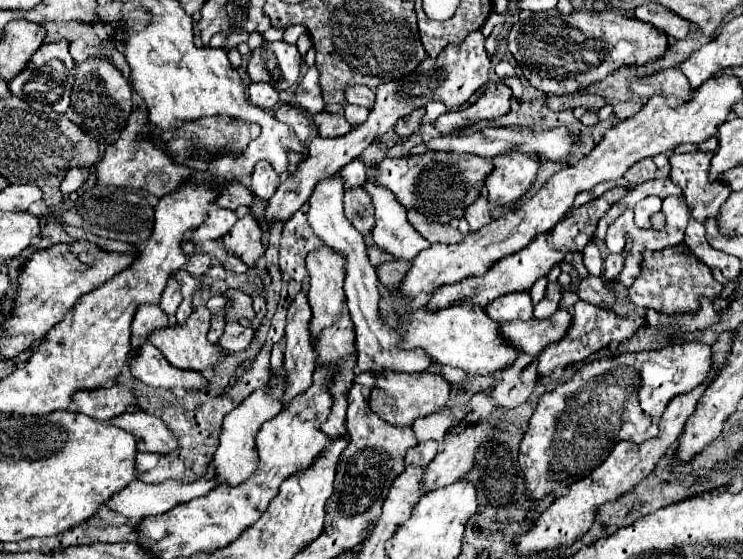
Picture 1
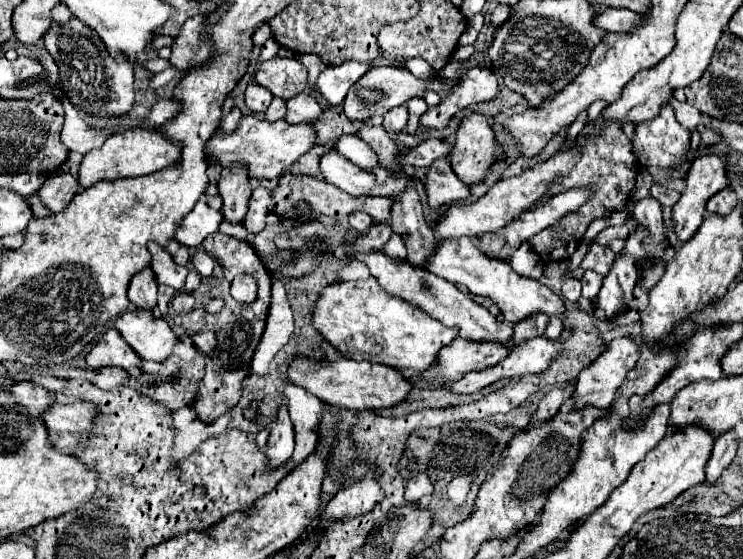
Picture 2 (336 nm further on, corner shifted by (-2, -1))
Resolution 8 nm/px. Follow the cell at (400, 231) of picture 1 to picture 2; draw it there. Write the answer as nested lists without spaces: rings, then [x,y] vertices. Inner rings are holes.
[[[461,236],[461,240],[441,240],[437,244],[437,248],[433,250],[433,256],[429,256],[429,264],[425,264],[425,270],[429,270],[453,284],[469,288],[471,294],[491,298],[499,306],[499,310],[505,314],[505,322],[511,322],[511,324],[515,324],[531,314],[537,314],[537,312],[545,312],[547,316],[563,314],[563,300],[553,290],[543,286],[539,280],[517,274],[511,268],[511,264],[507,264],[503,260],[487,258],[473,244],[473,240],[469,236]]]

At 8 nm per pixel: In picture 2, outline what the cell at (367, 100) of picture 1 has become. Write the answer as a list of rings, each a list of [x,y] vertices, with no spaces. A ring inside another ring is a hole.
[[[301,54],[299,60],[303,62],[303,66],[305,66],[307,72],[309,72],[309,86],[315,90],[315,88],[317,88],[317,78],[319,78],[321,70],[327,68],[327,66],[323,64],[323,60],[321,60],[317,54]]]

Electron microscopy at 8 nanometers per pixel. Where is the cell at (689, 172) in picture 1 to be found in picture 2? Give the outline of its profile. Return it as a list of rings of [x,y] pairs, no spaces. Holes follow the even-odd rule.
[[[665,104],[661,108],[661,114],[655,116],[653,120],[641,122],[635,126],[635,140],[633,140],[633,152],[641,166],[657,166],[665,168],[669,178],[675,178],[675,174],[689,164],[689,158],[685,152],[689,152],[689,142],[691,142],[691,132],[685,130],[673,114],[673,106]]]

